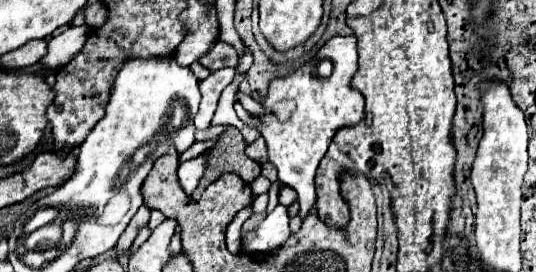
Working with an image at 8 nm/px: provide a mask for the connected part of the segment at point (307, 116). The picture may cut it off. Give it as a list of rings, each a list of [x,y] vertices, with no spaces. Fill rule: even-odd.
[[[332,37],[328,39],[322,49],[316,53],[314,59],[304,63],[298,71],[288,77],[274,79],[270,83],[268,97],[264,101],[264,109],[276,119],[260,117],[262,121],[262,137],[266,139],[268,147],[268,161],[278,171],[278,181],[282,185],[292,187],[298,193],[300,203],[300,217],[308,215],[314,207],[314,175],[328,151],[328,145],[338,129],[356,125],[364,119],[364,97],[360,91],[352,89],[352,77],[358,71],[358,53],[356,53],[356,37]],[[328,59],[334,65],[330,77],[318,75],[318,65]]]

